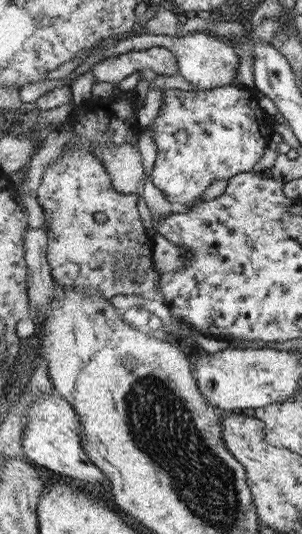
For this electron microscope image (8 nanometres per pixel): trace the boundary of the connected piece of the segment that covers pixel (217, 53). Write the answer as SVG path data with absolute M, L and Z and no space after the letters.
M206 32L191 33L184 37L147 35L131 35L127 43L130 51L146 50L152 47L164 47L176 55L177 68L190 84L200 89L213 89L216 87L233 85L237 75L239 58L237 57L233 43L223 38L218 38Z

